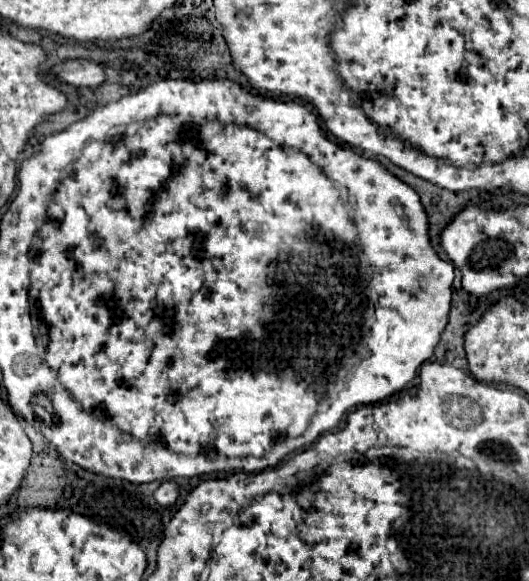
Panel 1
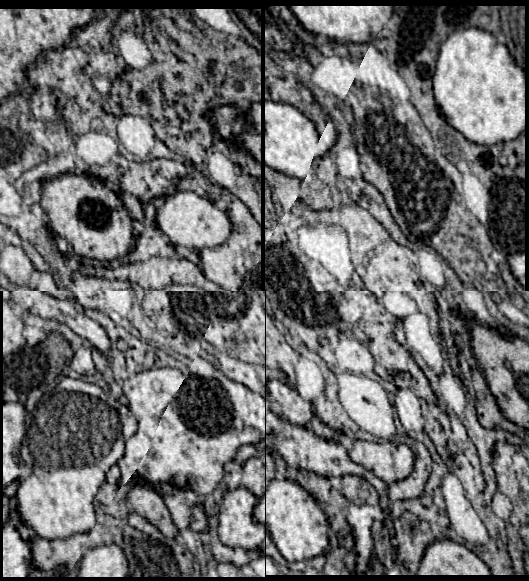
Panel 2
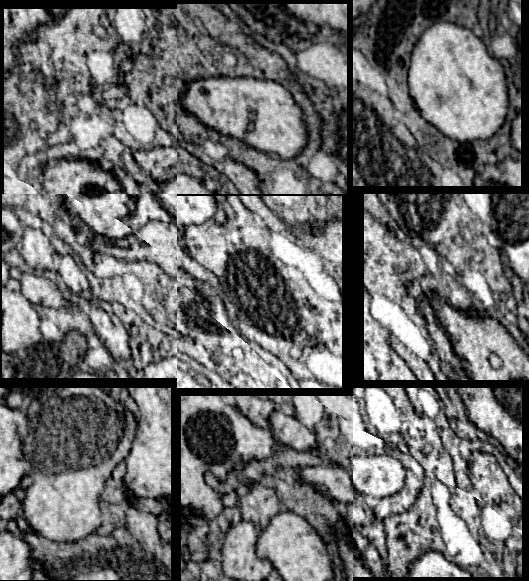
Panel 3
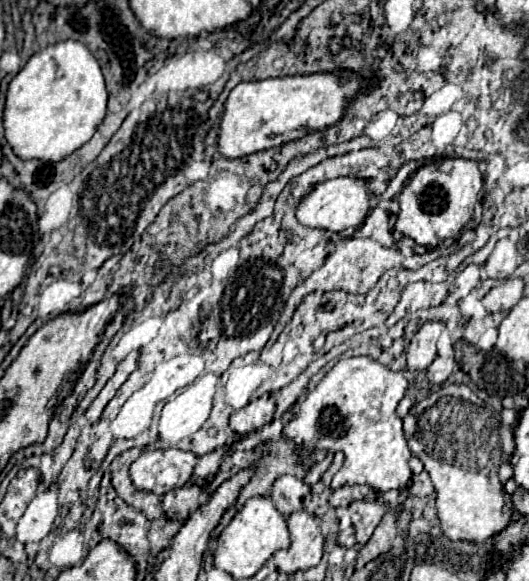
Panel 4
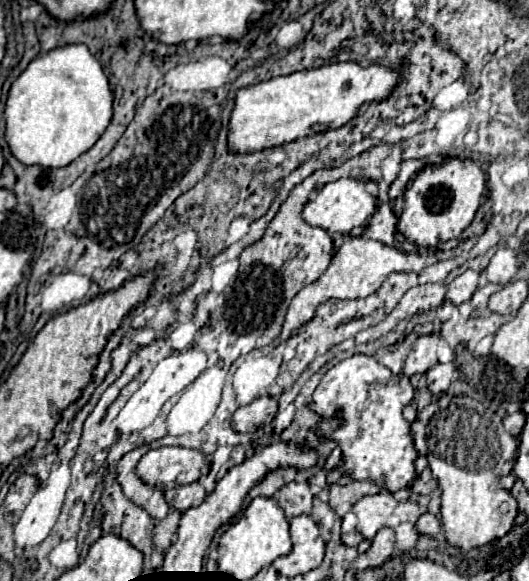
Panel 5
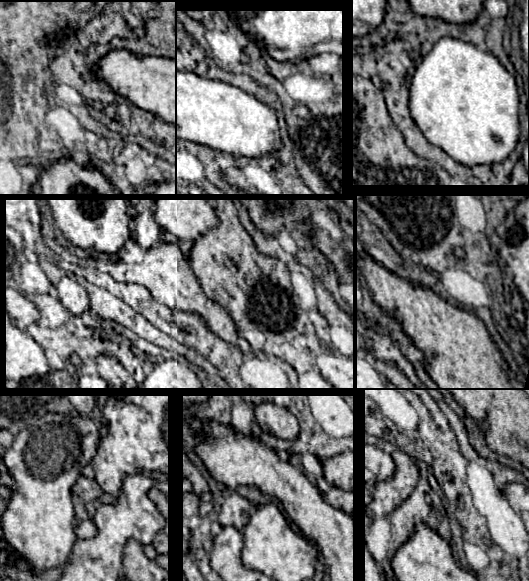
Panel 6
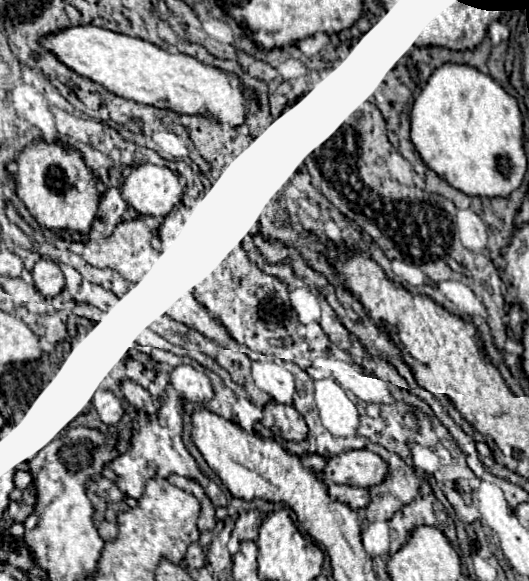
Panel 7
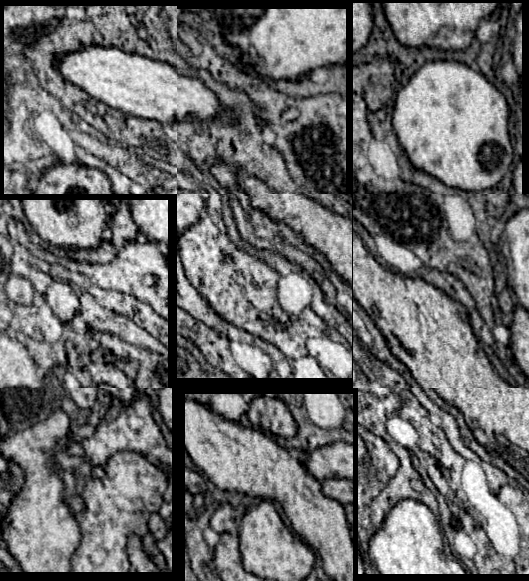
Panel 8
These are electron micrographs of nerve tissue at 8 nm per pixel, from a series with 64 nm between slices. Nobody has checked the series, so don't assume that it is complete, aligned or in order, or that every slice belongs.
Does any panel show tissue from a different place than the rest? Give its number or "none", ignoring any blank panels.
1

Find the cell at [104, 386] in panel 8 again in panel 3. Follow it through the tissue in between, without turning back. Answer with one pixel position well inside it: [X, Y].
[109, 327]

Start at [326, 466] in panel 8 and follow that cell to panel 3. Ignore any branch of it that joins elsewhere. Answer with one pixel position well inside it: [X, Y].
[381, 477]

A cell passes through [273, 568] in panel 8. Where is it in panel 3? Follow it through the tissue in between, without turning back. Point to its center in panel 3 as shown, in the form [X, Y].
[300, 555]

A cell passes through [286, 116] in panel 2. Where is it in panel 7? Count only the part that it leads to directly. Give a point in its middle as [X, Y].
[133, 68]

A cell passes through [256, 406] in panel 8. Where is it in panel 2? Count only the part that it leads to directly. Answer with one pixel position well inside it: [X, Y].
[286, 402]

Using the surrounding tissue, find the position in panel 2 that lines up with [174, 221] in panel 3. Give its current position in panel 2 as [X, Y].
[173, 256]

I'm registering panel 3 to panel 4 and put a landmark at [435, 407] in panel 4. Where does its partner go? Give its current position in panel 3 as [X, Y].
[97, 412]

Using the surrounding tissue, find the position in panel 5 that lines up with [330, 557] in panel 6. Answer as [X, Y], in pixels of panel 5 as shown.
[204, 549]

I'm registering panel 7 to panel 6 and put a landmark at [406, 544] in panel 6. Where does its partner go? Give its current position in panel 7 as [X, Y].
[412, 553]

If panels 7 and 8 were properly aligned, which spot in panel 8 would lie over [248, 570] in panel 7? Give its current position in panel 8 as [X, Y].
[232, 559]

